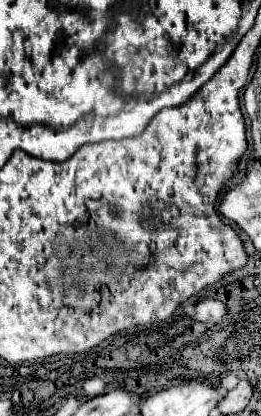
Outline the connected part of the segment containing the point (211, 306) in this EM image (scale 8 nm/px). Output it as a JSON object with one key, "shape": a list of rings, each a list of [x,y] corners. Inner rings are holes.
{"shape":[[[205,298],[205,300],[199,300],[195,304],[195,320],[199,322],[211,322],[211,324],[217,324],[221,322],[225,316],[225,304],[219,302],[219,300],[213,300],[213,298]]]}

